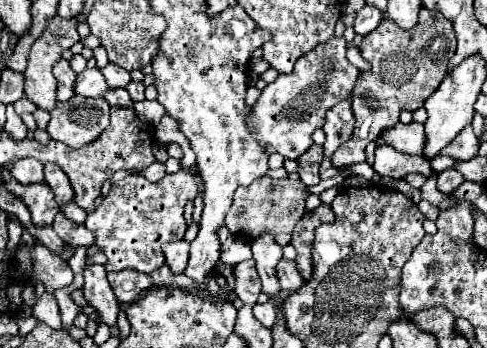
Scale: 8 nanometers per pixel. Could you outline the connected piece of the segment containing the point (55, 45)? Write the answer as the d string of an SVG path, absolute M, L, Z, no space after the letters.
M55 17L47 23L43 35L33 43L31 47L31 55L29 55L29 65L25 69L25 95L29 101L33 101L39 109L45 111L53 111L57 99L55 99L55 91L57 91L57 79L53 75L53 67L55 63L61 59L65 49L71 49L75 43L79 41L79 33L77 33L77 19L61 19Z

